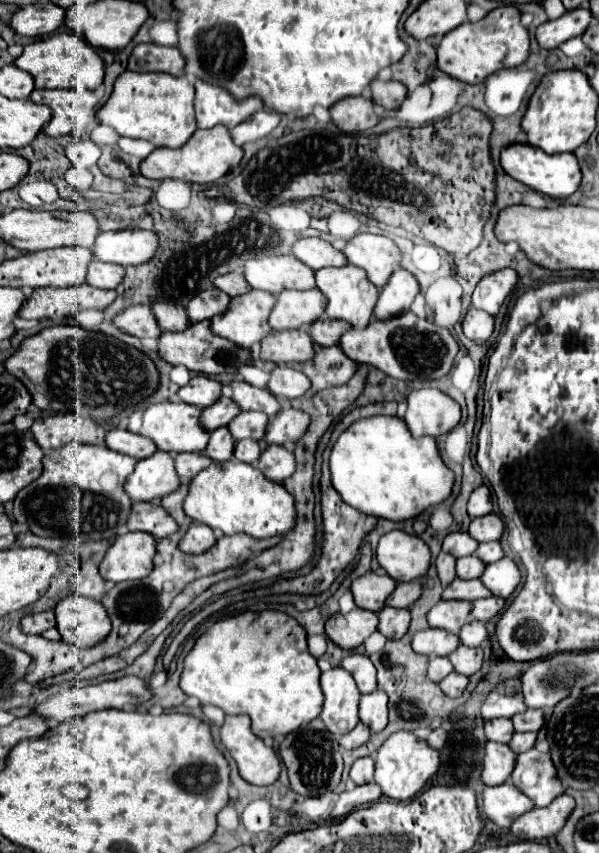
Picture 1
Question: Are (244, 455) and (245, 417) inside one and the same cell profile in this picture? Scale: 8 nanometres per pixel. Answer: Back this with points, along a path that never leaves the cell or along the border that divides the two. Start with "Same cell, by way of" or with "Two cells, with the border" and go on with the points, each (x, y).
Two cells, with the border (237, 441), (246, 438), (251, 438), (253, 441), (259, 442), (263, 445)

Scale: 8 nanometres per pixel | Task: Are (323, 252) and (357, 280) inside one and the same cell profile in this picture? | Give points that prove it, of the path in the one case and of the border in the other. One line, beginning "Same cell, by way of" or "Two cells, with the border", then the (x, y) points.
Two cells, with the border (316, 271), (321, 270), (322, 268), (342, 267), (349, 263)

